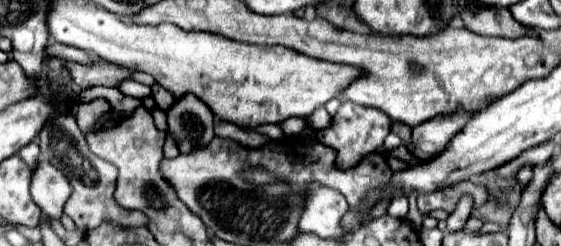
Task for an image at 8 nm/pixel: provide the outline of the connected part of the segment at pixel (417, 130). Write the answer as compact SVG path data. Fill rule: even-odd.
M465 111L429 119L411 129L411 141L405 147L417 161L427 161L435 157L439 151L443 151L445 145L451 141L451 137L457 131L461 131L469 119L471 115L469 113L465 115Z

